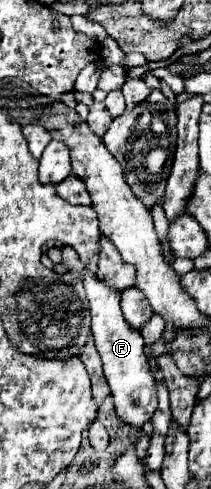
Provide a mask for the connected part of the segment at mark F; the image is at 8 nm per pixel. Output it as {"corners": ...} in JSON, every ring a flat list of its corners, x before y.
{"corners":[[65,246,61,252,63,252,63,264,69,266,71,272,79,272,83,276,83,284,89,298,89,314,91,314,95,348,103,360,105,380,115,400,115,412,123,424,129,424,135,430,141,430,143,424,149,422,153,412,157,410,157,386,147,364,147,354,143,350,143,336,123,320,123,312,119,306,121,296,117,292,111,292,111,288,107,288,103,280,95,278,93,274,87,274,83,264,79,264,79,256,75,256,73,248]]}

